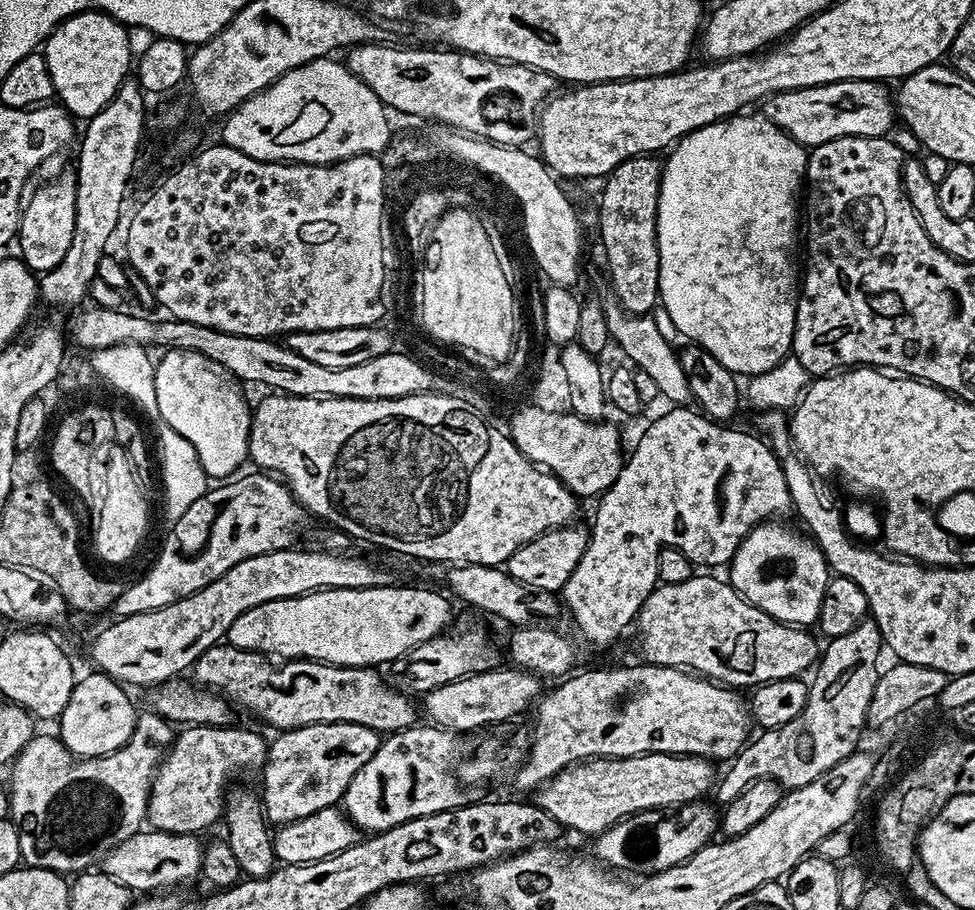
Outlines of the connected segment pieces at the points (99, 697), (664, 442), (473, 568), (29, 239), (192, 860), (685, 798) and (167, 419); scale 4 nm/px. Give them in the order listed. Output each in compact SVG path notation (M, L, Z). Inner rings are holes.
M92 670L89 676L81 675L78 683L72 688L70 702L58 717L61 740L75 756L105 756L122 747L131 738L136 729L138 708L132 705L132 700L124 692L117 681L105 676L99 670Z
M672 406L667 410L669 412L664 412L660 417L657 418L656 421L653 422L652 425L649 426L648 429L644 432L644 437L641 438L640 441L636 444L636 449L633 450L632 456L630 455L625 459L623 468L620 469L620 473L618 474L618 478L615 482L608 487L606 491L599 497L598 503L600 505L596 508L596 517L593 518L592 524L590 523L590 535L588 538L588 545L586 546L586 550L582 554L582 558L578 562L578 566L574 566L574 570L572 571L572 576L568 579L568 581L564 584L562 589L563 595L566 597L566 608L572 611L572 616L576 619L576 624L580 627L580 632L585 636L588 640L593 640L596 644L610 644L614 640L618 639L620 635L624 632L624 627L631 625L633 621L635 621L636 617L640 614L640 607L644 605L646 602L646 598L652 592L652 589L656 587L658 583L658 554L660 553L660 549L663 547L666 548L676 548L682 554L686 554L689 560L692 561L693 565L700 566L700 564L724 564L727 565L729 561L731 561L732 555L736 553L738 550L738 546L740 543L746 538L746 534L751 530L751 528L755 528L757 524L761 522L771 521L773 518L784 518L784 515L787 512L791 513L793 511L792 507L792 499L790 498L790 490L786 490L786 478L784 477L784 466L781 460L781 457L777 456L775 452L772 451L771 447L759 435L751 436L748 432L739 432L736 428L728 428L732 426L725 426L723 423L710 420L707 416L701 414L699 411L693 410L691 412L691 407L688 406Z
M461 564L447 569L448 584L452 587L451 595L461 600L464 604L469 604L472 608L477 608L480 612L489 612L492 616L501 616L504 620L509 620L512 626L532 626L537 622L548 622L551 616L556 616L562 612L562 600L554 592L537 592L525 594L524 585L517 582L515 578L508 575L507 571L500 566L489 566L486 564Z
M71 171L44 184L32 197L27 197L20 213L18 245L24 253L22 259L33 273L43 274L54 270L66 250L70 250L70 238L74 238L74 214L76 213L76 177Z
M141 830L105 854L98 868L110 878L122 882L122 886L134 894L164 894L201 875L204 848L196 840L199 839L192 834L179 836L173 832Z
M648 752L645 756L617 756L615 758L597 758L594 760L582 760L573 762L568 767L561 770L557 776L552 777L547 784L535 789L534 803L542 810L546 810L546 814L550 814L565 829L573 828L576 832L592 832L591 834L599 834L613 828L619 820L625 820L627 816L633 816L636 812L651 812L653 810L675 810L685 804L699 801L701 798L709 795L710 789L714 784L714 776L712 780L713 761L706 760L702 756L671 756L670 754L662 754L661 752Z
M174 348L161 356L154 366L159 419L194 446L204 472L211 479L224 480L235 475L244 460L249 459L252 428L252 408L239 391L241 383L223 366L198 351Z

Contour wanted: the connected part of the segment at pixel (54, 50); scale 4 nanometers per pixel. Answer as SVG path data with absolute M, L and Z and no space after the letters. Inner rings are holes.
M78 12L64 20L48 35L42 45L42 55L54 82L55 99L73 117L91 118L114 98L117 90L129 79L134 64L129 29L105 12Z

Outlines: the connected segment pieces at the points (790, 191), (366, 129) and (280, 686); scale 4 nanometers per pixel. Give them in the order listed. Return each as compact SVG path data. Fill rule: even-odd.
M737 114L729 116L727 120L715 120L712 124L707 124L701 128L696 128L690 134L686 134L681 140L677 140L674 147L667 153L668 161L665 159L662 164L660 174L660 193L658 194L658 214L656 215L656 241L658 242L658 262L660 263L660 294L658 297L659 303L666 310L666 314L670 314L670 319L674 321L677 333L685 341L700 345L710 354L714 354L714 358L718 358L718 362L722 362L722 366L726 366L726 370L736 373L740 378L751 378L762 374L764 371L770 370L774 366L778 366L786 356L792 351L792 335L796 329L796 302L798 299L798 264L796 268L796 260L792 257L792 251L796 248L796 219L801 219L802 204L796 199L801 199L802 189L806 184L808 174L808 154L809 149L804 145L799 144L794 138L790 138L790 134L786 134L778 126L774 126L774 122L770 122L762 114L756 116L744 116L748 114Z
M321 58L312 60L309 64L303 64L301 68L292 68L285 76L280 76L273 84L269 84L267 88L257 92L249 100L239 104L232 112L228 113L224 124L223 143L229 148L238 150L242 154L246 154L250 158L258 158L259 160L278 160L281 162L291 162L293 164L333 164L339 160L345 160L351 156L371 156L379 154L388 144L388 140L393 135L393 129L388 129L389 109L385 108L383 102L374 94L374 90L370 90L368 84L364 84L345 63L336 61L336 58Z
M221 642L215 648L207 648L196 659L195 672L197 685L215 690L235 707L237 704L245 708L275 730L305 728L311 724L357 724L391 734L417 723L417 705L415 708L403 691L384 681L376 668L343 668L320 660L276 663L265 653L247 652Z

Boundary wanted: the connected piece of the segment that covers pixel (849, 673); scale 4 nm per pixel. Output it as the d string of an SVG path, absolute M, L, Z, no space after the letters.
M865 618L858 622L858 626L854 626L854 630L831 637L827 643L828 645L826 643L823 645L822 655L814 668L816 677L808 684L808 697L802 712L796 718L790 718L786 726L763 729L759 733L761 736L756 741L753 739L745 743L740 753L732 757L725 767L729 768L725 770L721 780L719 777L714 788L714 796L716 792L721 805L729 804L734 798L738 798L738 794L742 794L742 790L746 790L746 786L750 786L755 780L776 780L784 790L801 788L806 786L806 782L814 782L814 778L826 774L826 770L838 766L838 762L842 762L857 751L859 744L856 743L860 740L860 731L868 724L868 707L872 701L878 675L876 663L880 660L880 648L882 652L880 631L875 620Z

